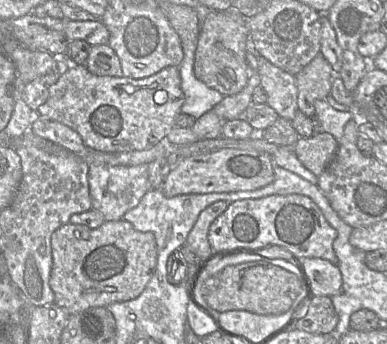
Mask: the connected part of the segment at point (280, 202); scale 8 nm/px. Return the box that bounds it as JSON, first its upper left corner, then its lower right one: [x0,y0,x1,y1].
[208,194,338,265]

